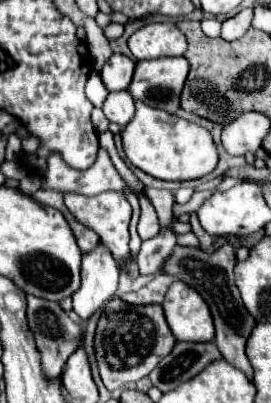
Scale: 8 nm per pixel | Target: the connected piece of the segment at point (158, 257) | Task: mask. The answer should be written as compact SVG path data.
M163 227L153 239L143 241L139 255L137 255L137 265L139 265L139 273L141 275L151 275L157 273L163 265L163 261L169 257L171 249L175 247L175 235L173 229Z

